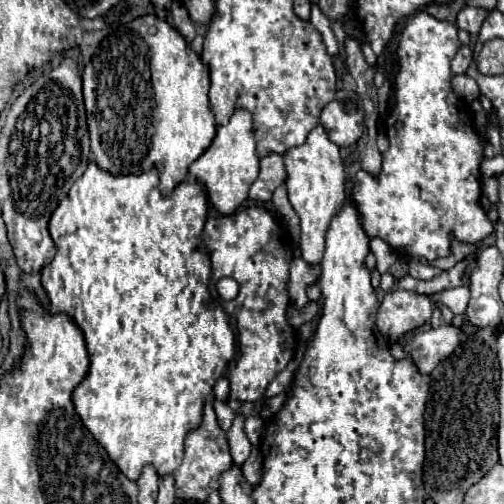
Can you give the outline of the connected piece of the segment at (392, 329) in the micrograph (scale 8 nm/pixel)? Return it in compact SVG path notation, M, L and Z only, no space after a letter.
M392 290L384 296L378 308L376 326L390 342L396 342L408 330L426 324L432 316L434 306L434 300L426 294L410 290Z

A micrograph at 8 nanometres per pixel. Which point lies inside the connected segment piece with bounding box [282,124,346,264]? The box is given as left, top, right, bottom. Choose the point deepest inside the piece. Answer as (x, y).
(314, 171)

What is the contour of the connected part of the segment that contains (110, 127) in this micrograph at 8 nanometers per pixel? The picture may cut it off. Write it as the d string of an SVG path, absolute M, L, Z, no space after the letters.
M156 14L140 16L140 18L132 20L130 24L122 26L120 30L116 30L114 34L106 36L100 42L98 50L94 52L90 64L86 64L86 68L82 72L82 80L84 80L84 104L86 104L86 114L88 114L88 126L90 126L92 154L94 154L94 160L98 162L98 166L102 166L102 170L110 170L114 174L140 174L142 170L150 170L152 166L156 166L160 170L160 190L162 190L162 194L170 194L170 190L174 190L174 186L178 182L186 180L188 166L208 150L208 146L212 144L212 140L216 136L216 120L214 120L214 114L212 114L210 104L208 104L208 90L210 90L208 66L188 46L188 42L184 40L182 34L174 26L170 26L166 20L158 18Z

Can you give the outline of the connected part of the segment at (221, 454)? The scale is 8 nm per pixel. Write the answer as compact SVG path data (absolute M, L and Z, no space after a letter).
M206 400L204 412L202 412L202 422L196 428L190 428L190 432L186 434L184 460L174 472L176 496L184 498L184 500L200 500L200 502L204 502L208 498L208 494L218 488L218 476L224 470L228 470L230 464L232 464L232 458L230 458L230 452L228 452L226 432L216 422L212 400Z

